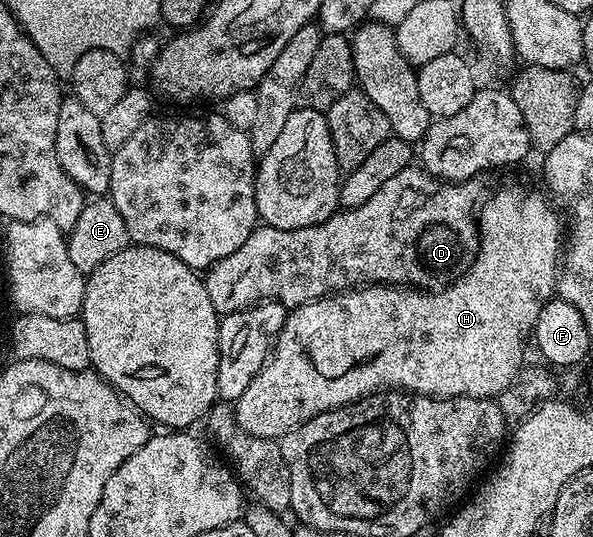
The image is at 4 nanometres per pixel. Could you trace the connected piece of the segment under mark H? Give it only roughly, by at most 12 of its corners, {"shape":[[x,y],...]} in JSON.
{"shape":[[505,185],[432,291],[285,314],[232,406],[280,439],[382,391],[497,399],[554,300],[562,214]]}

